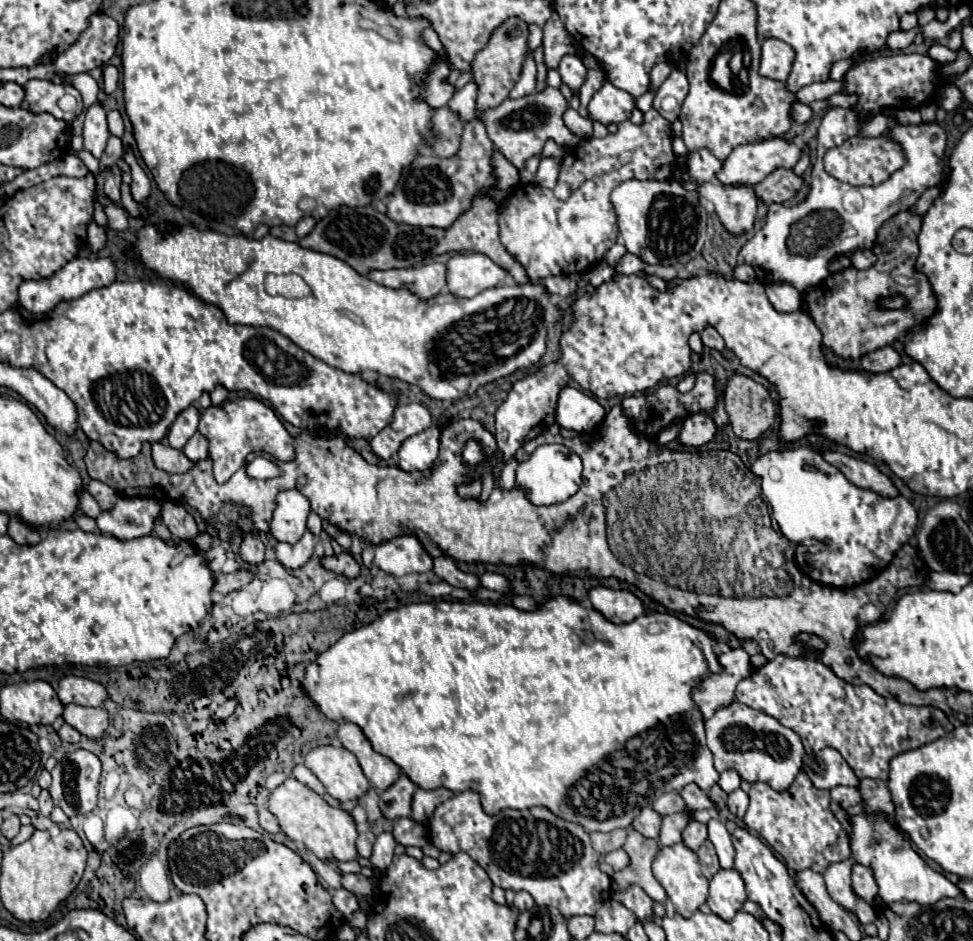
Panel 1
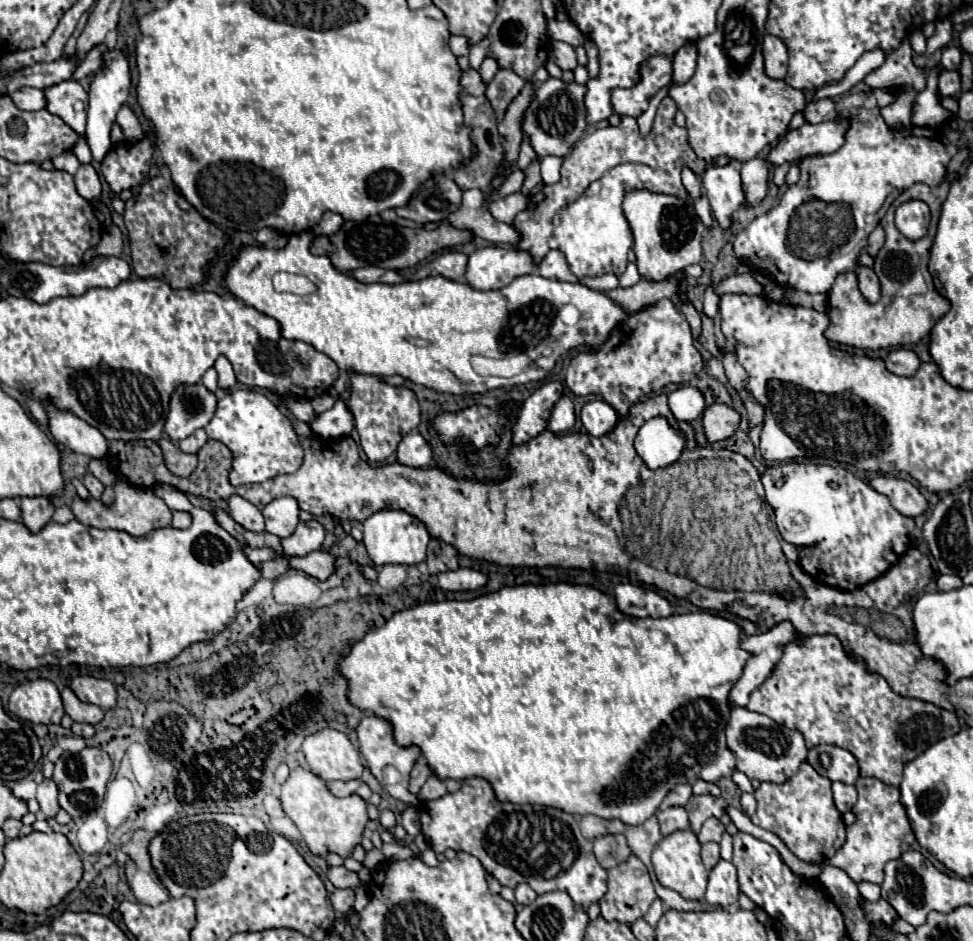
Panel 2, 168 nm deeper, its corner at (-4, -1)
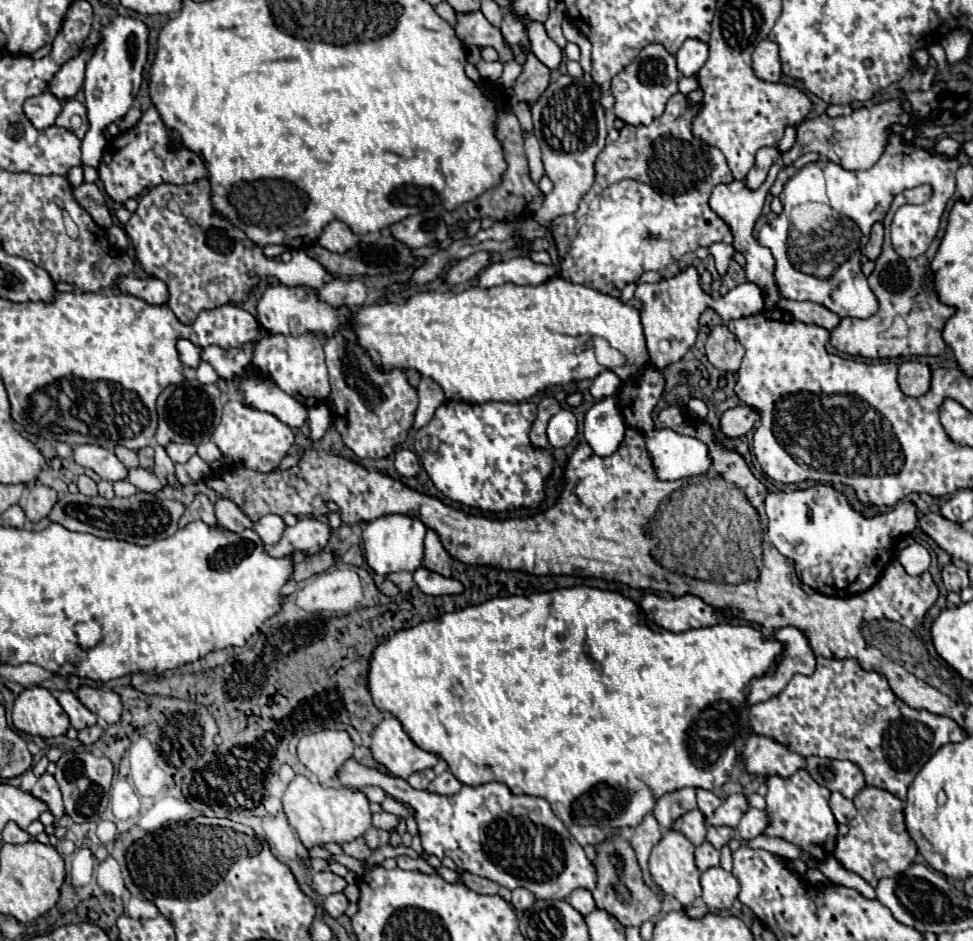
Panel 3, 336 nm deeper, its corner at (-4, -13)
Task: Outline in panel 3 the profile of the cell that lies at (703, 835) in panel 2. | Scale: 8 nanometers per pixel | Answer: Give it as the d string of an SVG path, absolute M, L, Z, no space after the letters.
M709 826L707 840L709 840L717 850L721 850L721 846L725 846L725 844L733 838L735 832L737 832L737 830L735 830L735 828L729 828L729 826Z

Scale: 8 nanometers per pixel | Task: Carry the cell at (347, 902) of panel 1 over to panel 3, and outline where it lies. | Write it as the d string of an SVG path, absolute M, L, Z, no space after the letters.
M343 892L329 894L329 896L325 896L325 898L323 898L323 908L325 908L325 910L327 910L327 914L331 914L333 918L339 918L339 916L345 912L347 904L349 904L349 900L345 898L345 894L343 894Z

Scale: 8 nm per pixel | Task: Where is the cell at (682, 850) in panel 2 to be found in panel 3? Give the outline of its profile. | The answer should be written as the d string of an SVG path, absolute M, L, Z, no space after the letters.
M665 830L663 838L659 844L653 846L651 856L649 856L649 874L653 882L667 894L673 894L683 906L689 906L699 894L701 894L701 884L699 884L699 870L693 860L695 846L677 830Z

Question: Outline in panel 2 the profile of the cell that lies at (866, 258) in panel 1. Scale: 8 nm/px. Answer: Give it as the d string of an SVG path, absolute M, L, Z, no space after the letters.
M877 226L873 232L871 232L871 236L869 236L869 244L867 244L867 254L869 256L877 256L877 252L881 250L881 246L883 246L883 242L885 242L885 232L883 232L883 228L881 226Z

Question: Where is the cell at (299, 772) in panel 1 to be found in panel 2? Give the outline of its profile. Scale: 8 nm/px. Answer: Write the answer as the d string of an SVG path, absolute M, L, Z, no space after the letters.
M335 780L335 782L327 782L329 786L329 792L337 798L343 798L343 796L349 796L357 790L357 786L361 784L361 780L351 780L351 782L341 782L341 780Z

